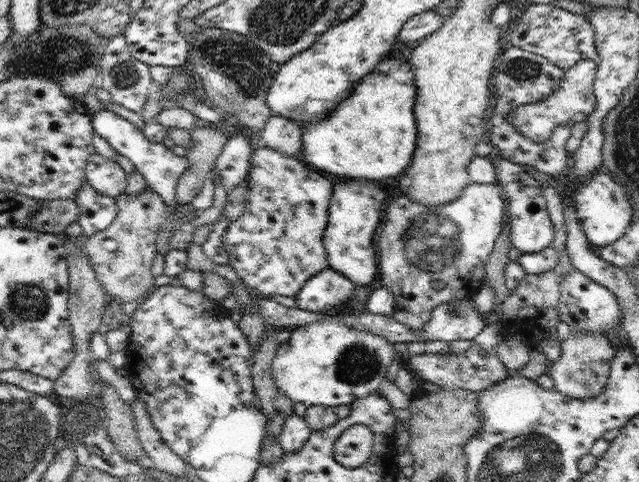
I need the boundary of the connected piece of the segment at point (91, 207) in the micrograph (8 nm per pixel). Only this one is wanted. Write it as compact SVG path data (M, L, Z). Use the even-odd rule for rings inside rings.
M87 178L73 201L79 211L77 223L88 237L106 229L116 219L116 198L97 192Z

